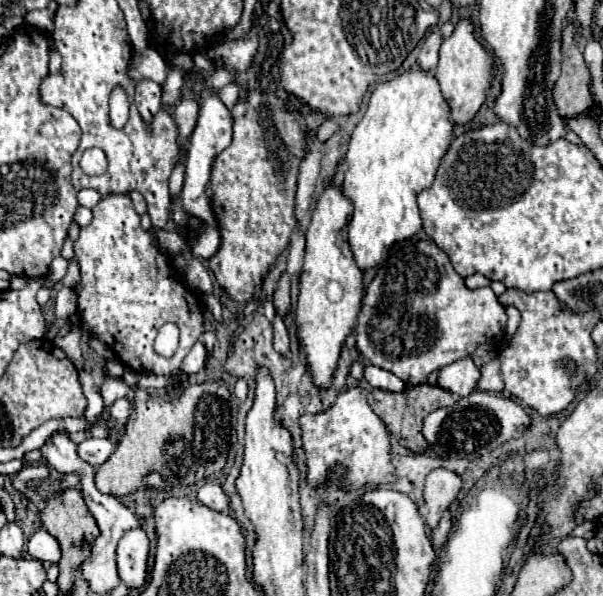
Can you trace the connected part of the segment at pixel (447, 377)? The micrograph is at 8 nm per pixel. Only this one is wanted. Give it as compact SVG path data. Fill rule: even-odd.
M465 357L447 367L441 367L439 375L437 375L437 385L463 397L475 389L479 375L481 375L479 367L473 363L473 359Z

